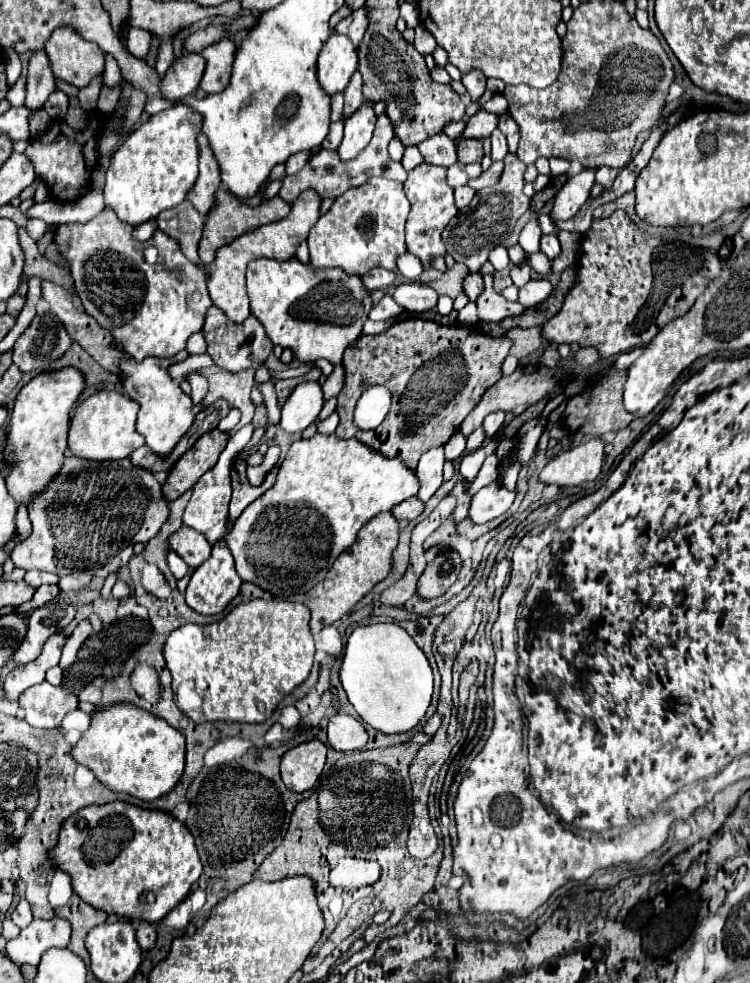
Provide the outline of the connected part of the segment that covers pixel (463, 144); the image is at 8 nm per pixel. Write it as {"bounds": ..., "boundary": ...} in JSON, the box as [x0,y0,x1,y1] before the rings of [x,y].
{"bounds":[457,139,483,163],"boundary":[[[461,139],[457,145],[457,159],[461,163],[481,163],[483,143],[479,139]]]}

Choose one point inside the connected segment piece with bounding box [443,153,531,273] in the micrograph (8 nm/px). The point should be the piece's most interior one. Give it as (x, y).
(468, 239)

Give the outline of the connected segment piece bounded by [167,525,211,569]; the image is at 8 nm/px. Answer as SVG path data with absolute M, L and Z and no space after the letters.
M185 525L173 535L169 535L167 543L169 543L169 549L179 553L179 557L185 563L189 563L189 567L193 569L199 567L211 555L211 545L207 543L207 539L199 535L195 529L185 527Z

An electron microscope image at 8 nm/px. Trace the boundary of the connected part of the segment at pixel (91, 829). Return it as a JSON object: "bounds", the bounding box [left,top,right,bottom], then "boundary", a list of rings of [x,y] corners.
{"bounds":[49,801,203,923],"boundary":[[[113,801],[107,805],[89,805],[63,821],[57,845],[49,851],[49,859],[55,869],[61,869],[71,877],[73,891],[89,905],[117,915],[127,921],[143,919],[147,923],[159,923],[169,911],[173,911],[193,889],[203,865],[195,847],[195,839],[189,829],[177,821],[169,811],[143,809],[125,801]]]}

